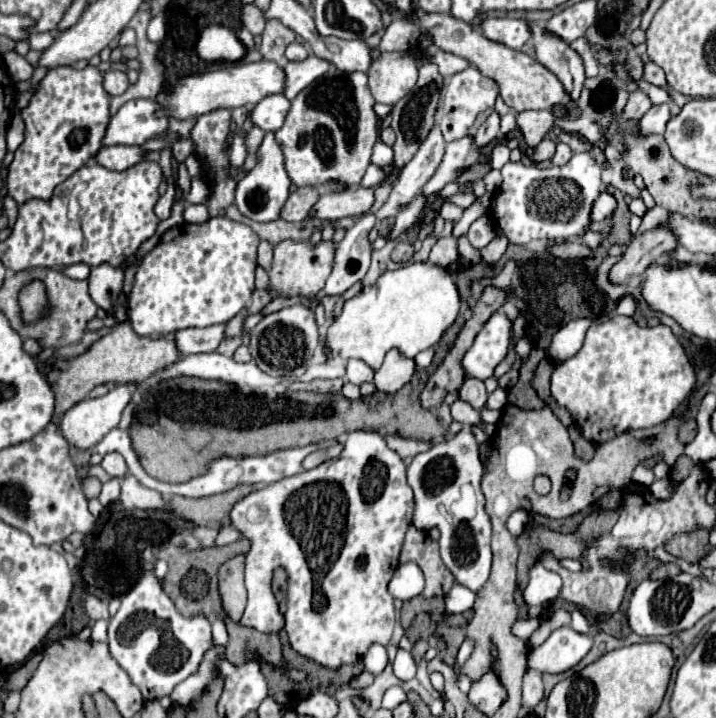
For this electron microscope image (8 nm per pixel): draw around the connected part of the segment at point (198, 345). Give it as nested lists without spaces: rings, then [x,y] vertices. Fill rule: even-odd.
[[[210,325],[210,327],[190,327],[182,329],[180,333],[174,333],[176,345],[180,345],[180,353],[192,355],[192,353],[204,353],[204,351],[216,351],[220,341],[224,339],[226,325]]]

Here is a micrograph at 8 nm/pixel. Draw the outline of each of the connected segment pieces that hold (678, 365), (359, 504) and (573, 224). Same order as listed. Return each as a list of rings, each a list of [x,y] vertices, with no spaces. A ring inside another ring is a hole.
[[[616,315],[616,317],[608,319],[608,321],[592,323],[592,325],[588,327],[588,331],[586,331],[586,339],[584,339],[582,349],[580,349],[574,357],[570,357],[570,359],[566,359],[564,363],[558,363],[558,365],[554,367],[552,377],[550,377],[550,393],[552,393],[552,397],[556,399],[556,403],[558,403],[560,407],[566,407],[566,411],[572,415],[574,425],[578,427],[580,435],[582,435],[586,441],[590,441],[592,445],[600,445],[600,443],[606,443],[606,441],[610,441],[610,439],[614,439],[614,437],[618,437],[618,435],[622,435],[622,433],[626,433],[626,431],[630,431],[630,429],[654,427],[654,425],[658,425],[658,423],[670,419],[670,417],[674,415],[674,411],[680,407],[680,403],[682,403],[686,397],[690,397],[690,393],[692,393],[692,389],[694,389],[694,383],[696,383],[696,373],[694,373],[694,369],[692,369],[692,365],[690,365],[690,361],[688,361],[688,357],[686,357],[684,347],[680,345],[680,341],[676,339],[676,335],[670,331],[670,327],[666,327],[666,325],[640,327],[632,317]]]
[[[352,431],[346,437],[346,443],[344,443],[344,449],[342,449],[340,457],[328,459],[328,461],[324,461],[322,465],[318,465],[310,471],[302,471],[298,475],[286,477],[286,479],[270,483],[270,485],[266,485],[258,491],[252,491],[242,501],[238,501],[232,509],[232,513],[230,513],[232,525],[236,525],[236,529],[252,543],[250,553],[245,556],[247,605],[238,623],[246,625],[246,627],[252,627],[252,629],[258,629],[262,633],[278,633],[284,627],[286,633],[288,633],[290,647],[296,653],[300,653],[302,657],[306,657],[306,659],[310,659],[310,661],[314,661],[322,667],[328,667],[328,669],[338,669],[340,665],[356,663],[360,659],[360,655],[364,655],[368,651],[368,647],[372,643],[388,645],[390,637],[392,637],[392,631],[394,631],[394,623],[396,623],[396,619],[394,619],[394,599],[388,593],[388,581],[390,581],[394,569],[398,567],[398,555],[400,555],[400,549],[402,549],[406,529],[410,527],[410,521],[412,521],[412,511],[414,511],[414,495],[412,495],[412,489],[406,481],[406,465],[404,465],[402,457],[386,445],[386,441],[380,433],[372,433],[372,431]],[[266,565],[284,567],[286,573],[288,573],[288,603],[286,603],[288,609],[286,609],[284,617],[280,615],[278,601],[276,601],[276,597],[272,595],[272,589],[270,589],[274,567],[266,567]]]
[[[574,153],[562,167],[540,169],[522,161],[508,161],[502,167],[502,185],[494,191],[490,219],[494,227],[506,235],[511,244],[526,246],[534,239],[572,239],[582,237],[590,229],[590,211],[604,185],[600,181],[600,165],[588,153]]]

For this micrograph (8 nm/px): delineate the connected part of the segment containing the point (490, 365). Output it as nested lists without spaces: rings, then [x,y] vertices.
[[[494,313],[482,331],[476,335],[474,345],[466,351],[462,359],[462,367],[468,377],[488,379],[494,375],[496,365],[506,357],[510,345],[512,323],[506,313]]]

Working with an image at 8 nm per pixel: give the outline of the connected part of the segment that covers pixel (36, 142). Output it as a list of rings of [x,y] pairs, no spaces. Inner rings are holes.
[[[88,65],[82,71],[72,67],[56,67],[50,69],[34,87],[34,95],[20,115],[24,121],[24,141],[8,165],[6,193],[18,205],[28,199],[48,201],[56,185],[84,167],[102,147],[102,139],[110,123],[110,95],[104,91],[102,73],[96,67]],[[78,127],[86,127],[88,137],[84,145],[74,149],[70,147],[68,137]]]

